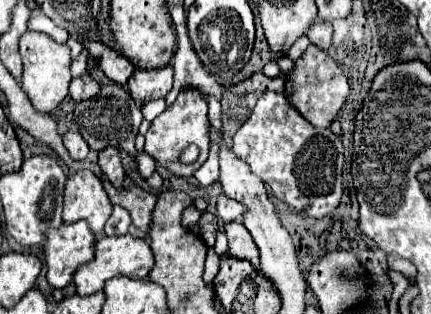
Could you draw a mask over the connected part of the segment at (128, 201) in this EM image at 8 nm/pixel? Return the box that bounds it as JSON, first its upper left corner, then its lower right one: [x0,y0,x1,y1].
[106,181,158,233]

